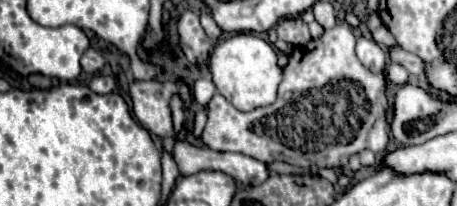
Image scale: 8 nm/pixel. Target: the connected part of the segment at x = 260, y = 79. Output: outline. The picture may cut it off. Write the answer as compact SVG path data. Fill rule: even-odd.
M234 33L222 37L210 53L210 73L216 89L238 109L252 111L276 101L278 83L282 81L282 69L276 63L276 53L270 43L254 33Z

